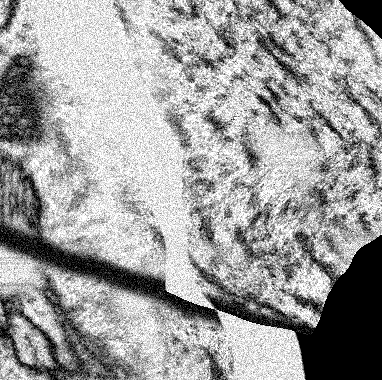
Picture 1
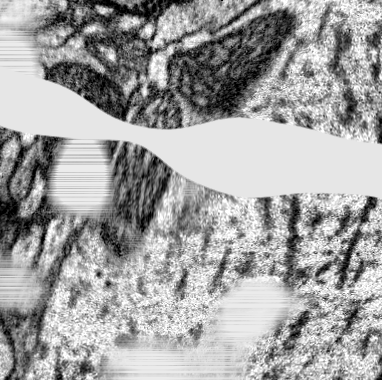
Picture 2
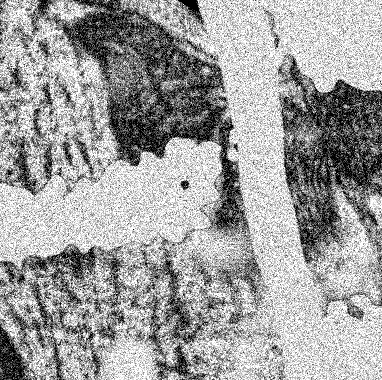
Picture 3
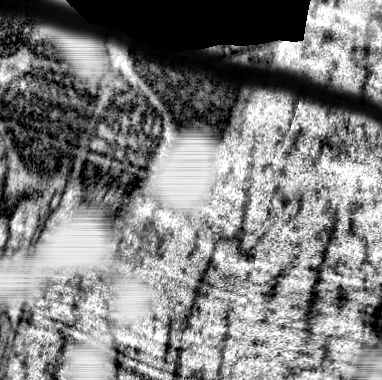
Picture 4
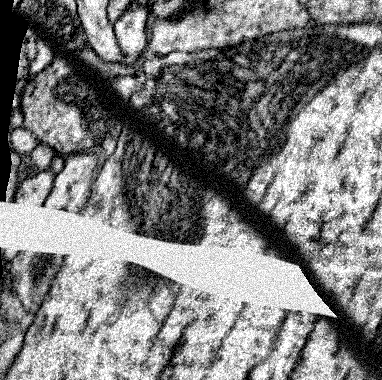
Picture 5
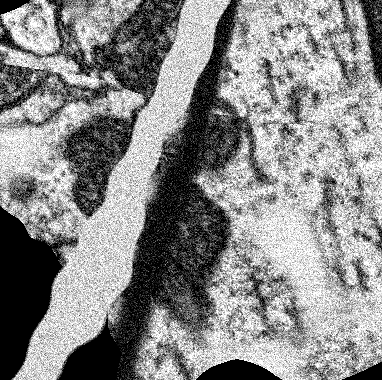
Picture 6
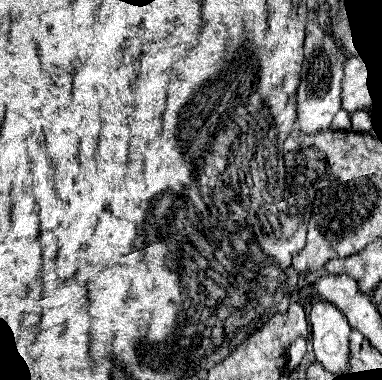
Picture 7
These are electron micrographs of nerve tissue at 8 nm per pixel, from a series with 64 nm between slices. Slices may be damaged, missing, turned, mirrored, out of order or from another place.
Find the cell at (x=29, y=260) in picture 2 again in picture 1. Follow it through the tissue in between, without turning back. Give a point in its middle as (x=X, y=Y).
(x=32, y=348)

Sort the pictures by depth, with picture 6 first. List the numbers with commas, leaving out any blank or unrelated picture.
6, 7, 5, 3, 4, 2, 1

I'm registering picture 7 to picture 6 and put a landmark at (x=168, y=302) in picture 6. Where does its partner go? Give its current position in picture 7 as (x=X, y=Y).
(x=256, y=44)

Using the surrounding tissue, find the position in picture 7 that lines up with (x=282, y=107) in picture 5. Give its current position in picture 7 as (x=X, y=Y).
(x=195, y=297)

